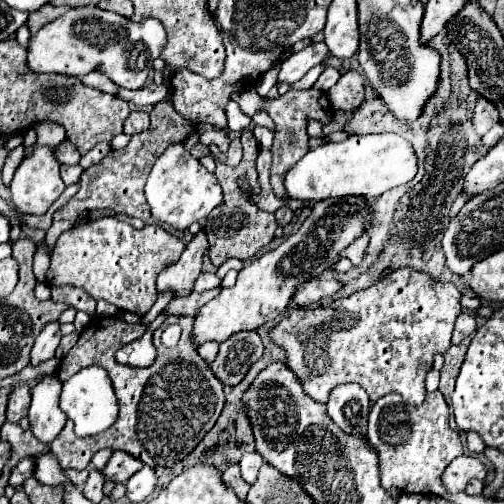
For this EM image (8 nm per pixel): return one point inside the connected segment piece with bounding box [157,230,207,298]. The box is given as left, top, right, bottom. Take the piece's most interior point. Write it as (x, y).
(179, 278)

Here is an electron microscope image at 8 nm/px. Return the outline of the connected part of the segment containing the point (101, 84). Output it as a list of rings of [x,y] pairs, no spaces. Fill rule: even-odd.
[[[91,72],[89,76],[83,78],[83,84],[93,86],[93,88],[101,88],[101,90],[107,92],[107,94],[117,94],[117,92],[119,92],[119,88],[117,88],[107,76],[103,76],[101,72]]]

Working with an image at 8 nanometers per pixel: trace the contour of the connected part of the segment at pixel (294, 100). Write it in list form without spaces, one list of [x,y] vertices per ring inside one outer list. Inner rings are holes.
[[[247,88],[243,92],[237,92],[235,96],[231,94],[231,100],[237,102],[241,110],[253,117],[259,108],[265,108],[269,112],[269,116],[273,118],[275,122],[275,140],[273,140],[273,146],[271,146],[271,154],[273,154],[273,160],[271,160],[271,184],[273,184],[273,190],[277,196],[281,198],[287,198],[285,196],[285,186],[281,184],[281,180],[285,178],[285,172],[297,162],[301,160],[301,156],[305,156],[305,152],[309,150],[309,136],[307,136],[307,118],[315,118],[319,120],[321,124],[327,124],[331,122],[331,104],[329,104],[329,98],[325,92],[321,90],[315,90],[315,88],[309,88],[309,90],[289,90],[287,94],[275,98],[275,100],[263,100],[259,98],[255,88]]]

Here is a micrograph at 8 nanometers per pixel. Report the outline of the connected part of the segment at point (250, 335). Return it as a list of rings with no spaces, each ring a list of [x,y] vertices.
[[[241,332],[233,340],[225,340],[225,344],[219,346],[219,356],[211,364],[211,370],[221,384],[233,386],[243,380],[251,364],[261,358],[261,352],[261,336],[257,332]]]

